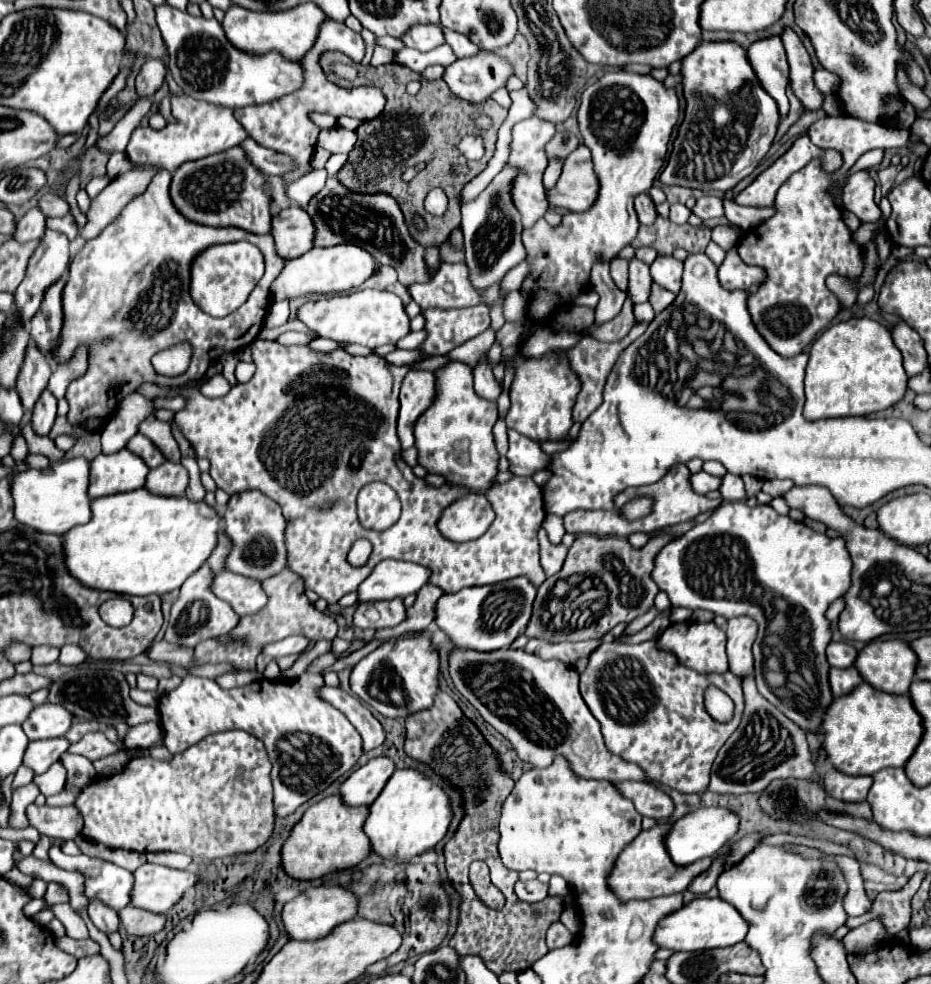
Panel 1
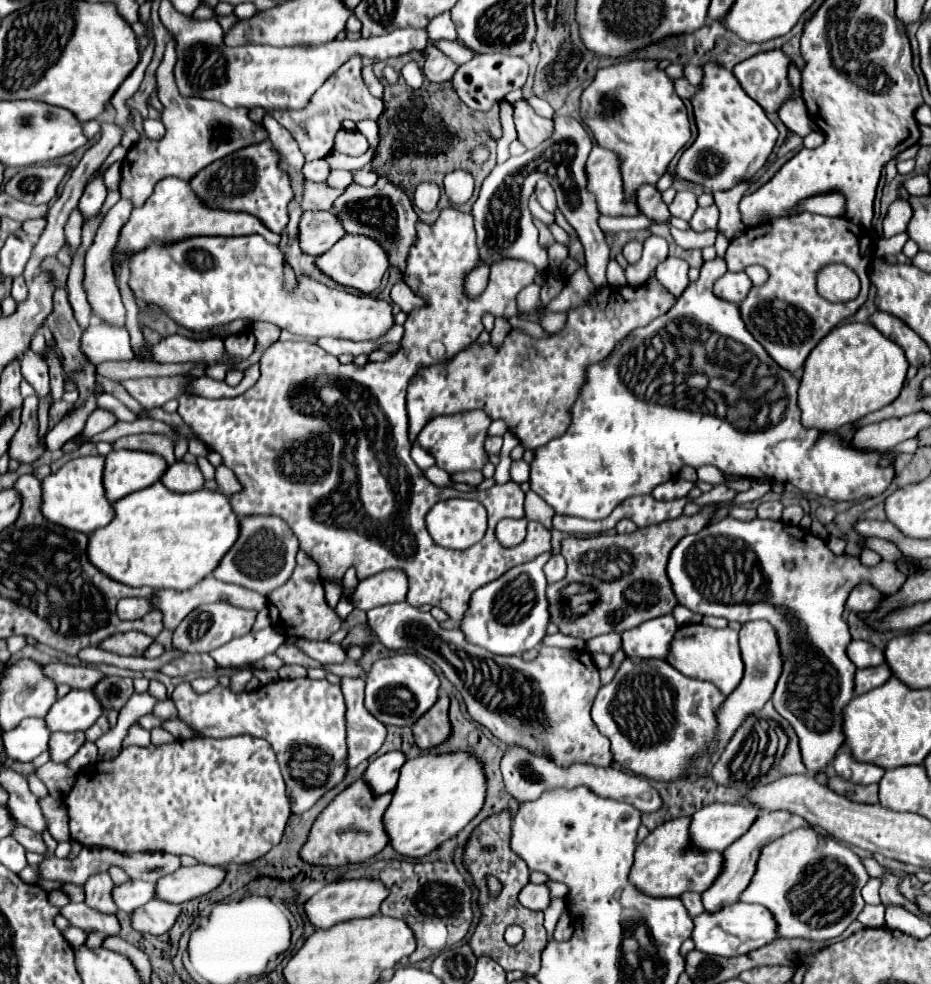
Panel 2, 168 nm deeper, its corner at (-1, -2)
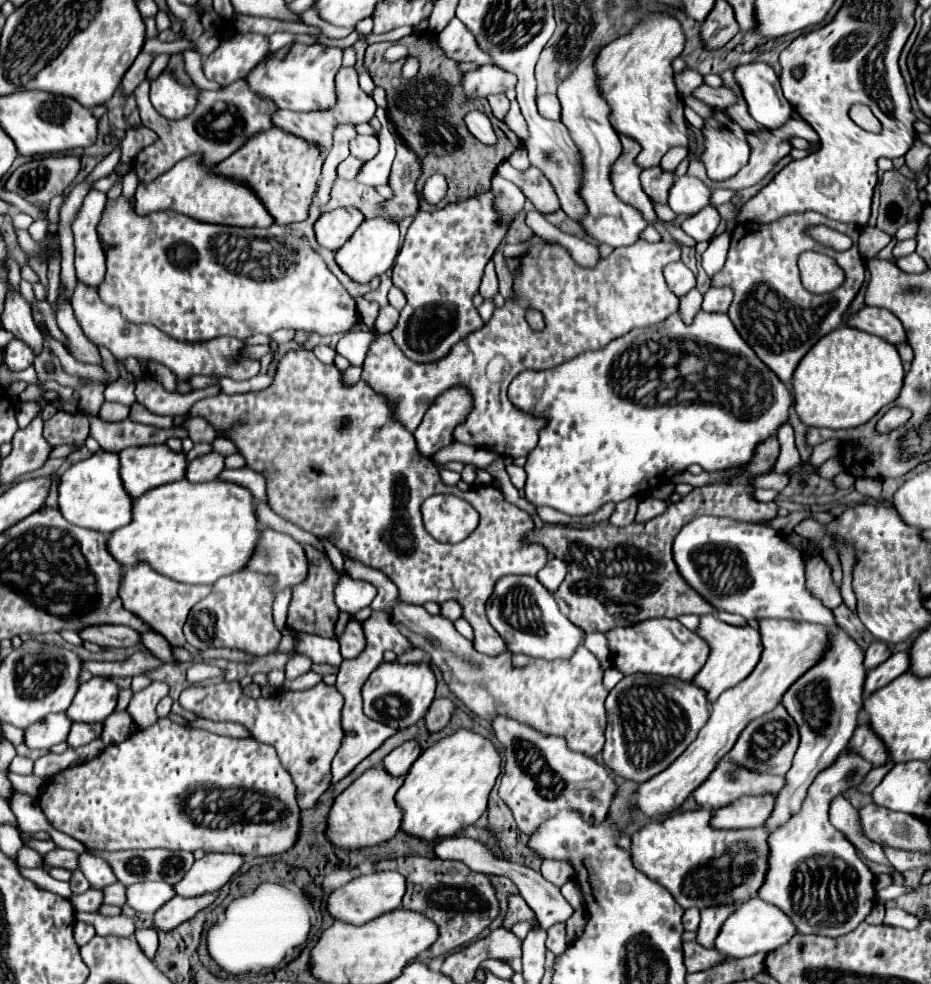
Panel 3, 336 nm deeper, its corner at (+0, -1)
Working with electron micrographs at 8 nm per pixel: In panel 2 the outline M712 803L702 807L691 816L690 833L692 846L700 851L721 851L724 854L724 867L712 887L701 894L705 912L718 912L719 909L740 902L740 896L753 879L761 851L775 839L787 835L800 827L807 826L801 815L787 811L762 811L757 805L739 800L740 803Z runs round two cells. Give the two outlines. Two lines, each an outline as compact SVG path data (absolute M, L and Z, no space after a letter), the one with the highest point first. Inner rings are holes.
M742 800L740 803L724 802L708 804L691 816L692 846L700 851L723 852L748 832L762 811L757 805Z
M783 810L761 811L761 813L758 814L756 821L754 821L754 824L748 829L748 832L740 837L740 839L732 842L732 844L723 851L723 871L720 876L717 876L712 887L708 888L707 891L704 891L704 894L701 894L705 912L718 912L719 909L723 907L740 902L740 896L742 896L744 890L748 888L748 885L753 879L753 875L755 875L757 861L759 860L761 851L764 850L764 847L767 847L767 845L772 843L775 839L807 825L807 822L801 815L796 815Z

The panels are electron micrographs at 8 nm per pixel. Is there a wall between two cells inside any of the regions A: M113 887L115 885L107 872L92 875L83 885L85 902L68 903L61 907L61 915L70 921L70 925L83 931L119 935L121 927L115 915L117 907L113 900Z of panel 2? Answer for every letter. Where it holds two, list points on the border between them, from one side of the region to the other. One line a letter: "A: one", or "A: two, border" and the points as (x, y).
A: two, border (84, 902), (103, 912), (114, 913)

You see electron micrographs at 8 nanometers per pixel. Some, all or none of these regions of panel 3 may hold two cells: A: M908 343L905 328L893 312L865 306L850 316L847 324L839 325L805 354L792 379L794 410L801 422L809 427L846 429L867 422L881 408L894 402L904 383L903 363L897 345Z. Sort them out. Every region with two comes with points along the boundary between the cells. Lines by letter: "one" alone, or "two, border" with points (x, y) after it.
A: two, border (846, 324), (883, 337), (896, 346)

